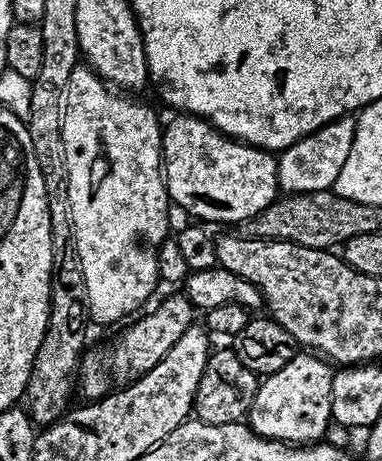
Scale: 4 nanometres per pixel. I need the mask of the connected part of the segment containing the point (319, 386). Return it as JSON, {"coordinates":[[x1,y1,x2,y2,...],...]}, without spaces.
{"coordinates":[[299,353,284,365,276,373,265,376,259,382,258,392,250,406,248,426,258,435,266,439,279,439,282,443,295,445,313,445,323,438,326,426,331,426,332,416,330,413,330,394,332,393,332,381,334,371,331,364,325,358,314,353]]}

